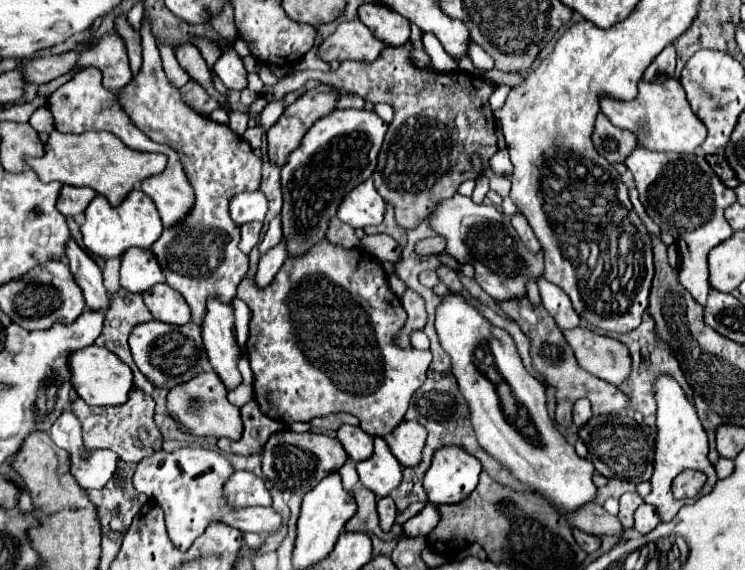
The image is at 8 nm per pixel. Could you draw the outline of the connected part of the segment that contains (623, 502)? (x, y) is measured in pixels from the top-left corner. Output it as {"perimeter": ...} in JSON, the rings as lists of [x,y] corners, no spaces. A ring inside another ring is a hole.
{"perimeter":[[[622,494],[620,496],[620,514],[618,514],[618,518],[620,518],[624,528],[632,528],[634,526],[632,514],[640,504],[644,504],[644,500],[638,494]]]}

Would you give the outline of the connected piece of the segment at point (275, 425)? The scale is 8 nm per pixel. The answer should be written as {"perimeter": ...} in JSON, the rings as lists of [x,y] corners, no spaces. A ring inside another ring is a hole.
{"perimeter":[[[254,400],[244,404],[240,408],[242,420],[244,420],[244,434],[238,442],[232,440],[218,440],[218,448],[226,454],[238,454],[238,456],[254,456],[260,454],[264,444],[274,432],[282,432],[286,426],[282,422],[276,422],[268,416],[264,416]]]}

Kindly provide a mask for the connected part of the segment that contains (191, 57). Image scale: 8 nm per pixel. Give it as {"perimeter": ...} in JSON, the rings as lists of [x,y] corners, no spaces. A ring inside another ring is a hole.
{"perimeter":[[[184,44],[184,46],[176,48],[176,58],[178,58],[180,66],[190,74],[192,80],[196,80],[200,86],[204,86],[210,96],[216,96],[224,108],[230,109],[226,98],[224,98],[220,92],[214,90],[214,86],[212,86],[212,76],[210,76],[210,70],[208,70],[208,66],[206,66],[206,60],[202,58],[202,54],[200,54],[200,50],[198,50],[196,46]]]}

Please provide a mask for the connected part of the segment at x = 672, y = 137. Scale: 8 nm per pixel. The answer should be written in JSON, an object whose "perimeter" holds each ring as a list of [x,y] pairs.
{"perimeter":[[[674,78],[664,84],[650,84],[640,80],[636,100],[618,102],[602,98],[600,110],[610,118],[614,126],[634,132],[640,146],[654,152],[696,152],[706,138],[706,126],[700,124],[696,114],[692,114],[684,88],[680,86],[680,80]]]}

